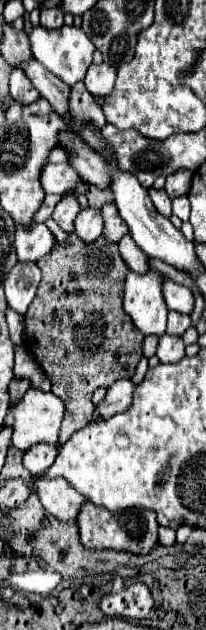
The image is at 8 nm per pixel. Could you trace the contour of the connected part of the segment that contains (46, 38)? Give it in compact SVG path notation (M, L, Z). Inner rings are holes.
M62 25L60 29L48 31L44 27L32 27L32 35L30 35L30 47L32 47L32 55L36 61L40 61L42 65L46 65L58 79L62 79L66 85L72 85L76 81L82 81L86 75L86 69L92 63L92 53L94 53L94 45L88 39L88 35L76 27L76 25Z

